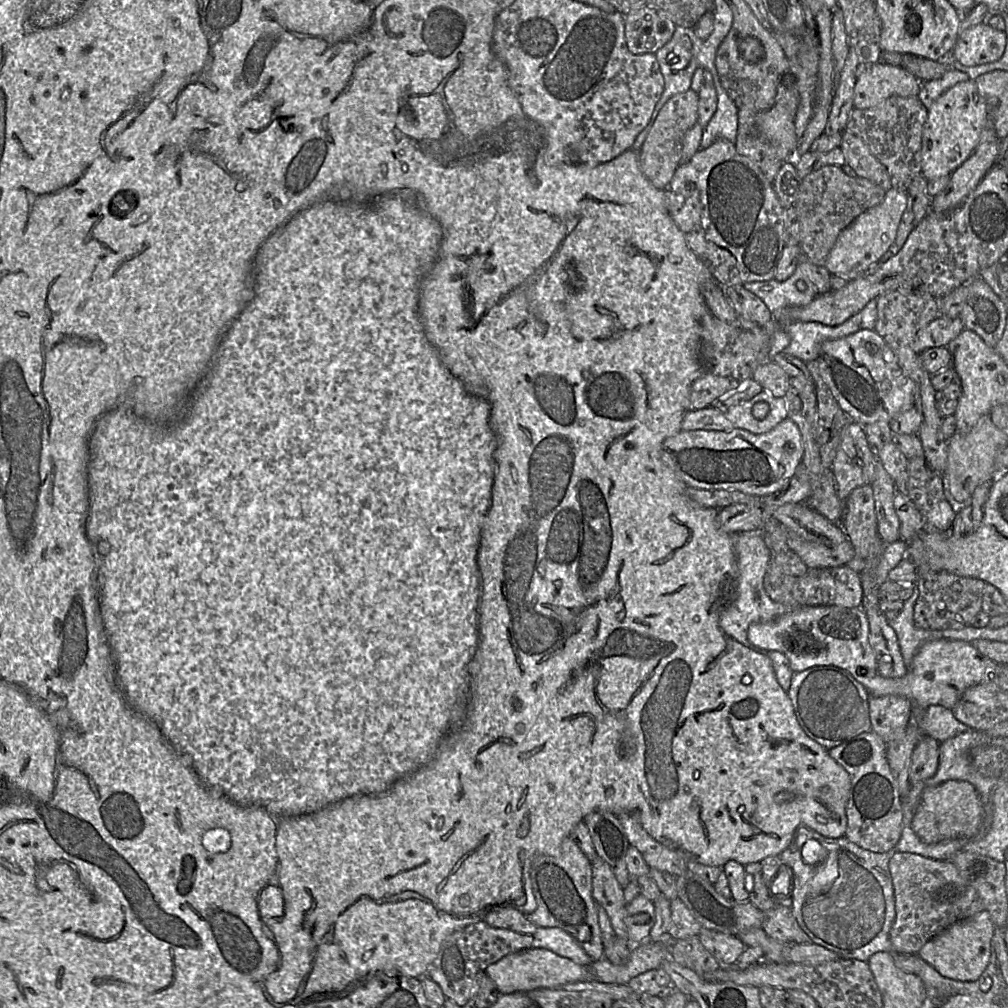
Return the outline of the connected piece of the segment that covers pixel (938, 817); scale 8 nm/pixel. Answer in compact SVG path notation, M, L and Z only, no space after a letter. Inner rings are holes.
M949 780L936 786L925 786L910 826L925 843L971 839L982 829L984 807L975 787L962 780Z

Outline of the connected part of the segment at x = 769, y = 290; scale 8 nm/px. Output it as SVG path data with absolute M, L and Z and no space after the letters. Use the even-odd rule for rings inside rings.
M799 263L794 274L785 281L748 282L744 288L758 296L769 308L773 316L793 306L806 306L819 295L816 286L802 272ZM802 281L806 289L799 291L796 282Z

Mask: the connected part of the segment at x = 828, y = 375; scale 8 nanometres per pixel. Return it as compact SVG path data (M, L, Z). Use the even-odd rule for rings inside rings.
M862 329L842 338L824 341L817 362L820 375L838 406L851 421L862 426L878 421L890 422L894 416L915 405L913 381L905 375L890 347L874 329Z

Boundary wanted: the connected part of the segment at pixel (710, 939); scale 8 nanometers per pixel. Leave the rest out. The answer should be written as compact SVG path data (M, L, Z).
M702 929L699 939L721 967L734 967L747 947L738 936L707 929Z

